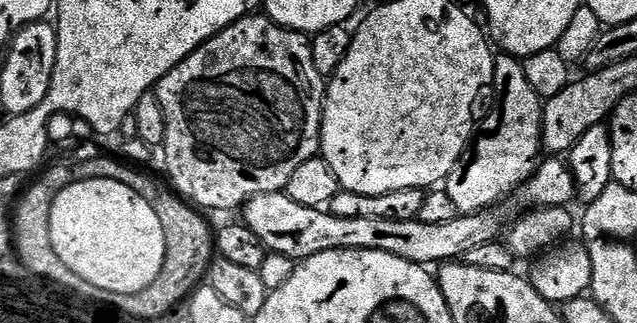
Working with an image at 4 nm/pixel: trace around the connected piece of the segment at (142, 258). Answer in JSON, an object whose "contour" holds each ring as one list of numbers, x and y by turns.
{"contour":[[112,179,78,180,49,202,52,247,68,271,80,275,99,291,132,295,144,291,164,267,166,244,160,215,123,181]]}

